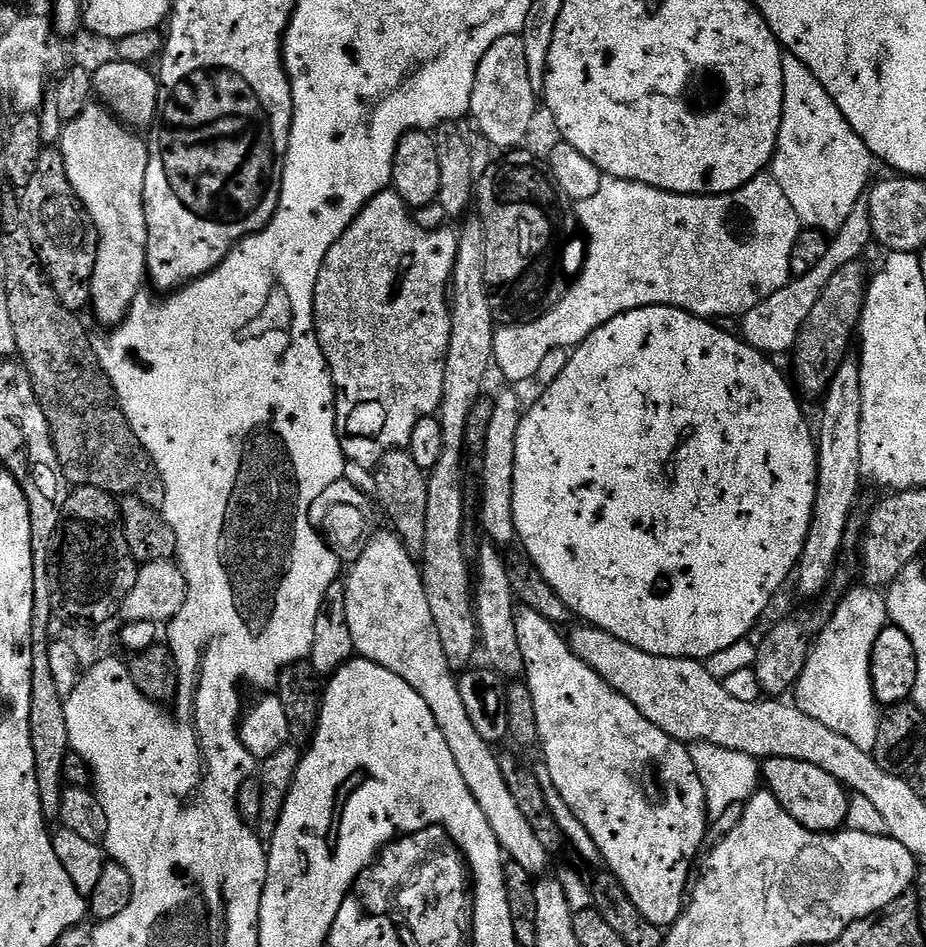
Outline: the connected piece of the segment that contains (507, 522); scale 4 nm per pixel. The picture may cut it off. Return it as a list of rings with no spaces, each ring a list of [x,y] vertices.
[[[504,392],[496,400],[496,409],[488,420],[488,433],[484,436],[484,532],[496,546],[517,539],[514,526],[514,454],[518,442],[518,426],[525,409],[512,392]]]

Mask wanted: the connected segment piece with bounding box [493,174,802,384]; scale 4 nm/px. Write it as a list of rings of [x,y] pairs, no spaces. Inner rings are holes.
[[[770,174],[755,176],[746,186],[721,196],[683,196],[604,176],[594,195],[575,205],[574,216],[580,219],[588,235],[588,261],[580,277],[571,281],[568,293],[544,316],[529,324],[510,324],[496,329],[493,361],[512,384],[532,380],[550,350],[575,349],[594,330],[630,310],[666,306],[705,318],[739,317],[789,282],[790,250],[794,250],[794,242],[802,230],[798,214],[794,214],[794,206],[790,206],[790,198],[782,194],[782,186],[778,186]]]

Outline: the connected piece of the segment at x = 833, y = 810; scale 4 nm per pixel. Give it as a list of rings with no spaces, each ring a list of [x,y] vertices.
[[[769,756],[762,764],[762,780],[767,791],[778,798],[782,810],[786,810],[786,814],[806,830],[831,834],[845,827],[850,796],[844,785],[826,774],[826,770],[810,766],[810,762],[802,762],[798,758]]]

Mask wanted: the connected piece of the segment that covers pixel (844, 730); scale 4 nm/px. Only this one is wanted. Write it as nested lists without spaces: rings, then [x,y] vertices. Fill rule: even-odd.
[[[871,586],[854,587],[847,589],[849,592],[845,594],[844,601],[840,600],[837,603],[829,624],[815,638],[805,668],[795,683],[794,703],[797,708],[810,714],[810,718],[822,722],[822,726],[830,726],[834,734],[842,734],[842,738],[850,738],[850,742],[854,742],[858,750],[875,753],[882,712],[872,689],[872,651],[878,634],[882,634],[882,630],[890,624],[888,602],[883,591]]]

